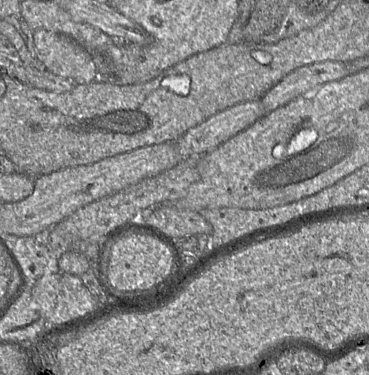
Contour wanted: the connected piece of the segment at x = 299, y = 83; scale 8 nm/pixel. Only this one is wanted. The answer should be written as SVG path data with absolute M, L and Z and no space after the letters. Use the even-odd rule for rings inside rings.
M344 62L313 63L290 72L259 99L265 112L269 113L298 97L312 93L325 83L343 79L347 75Z

